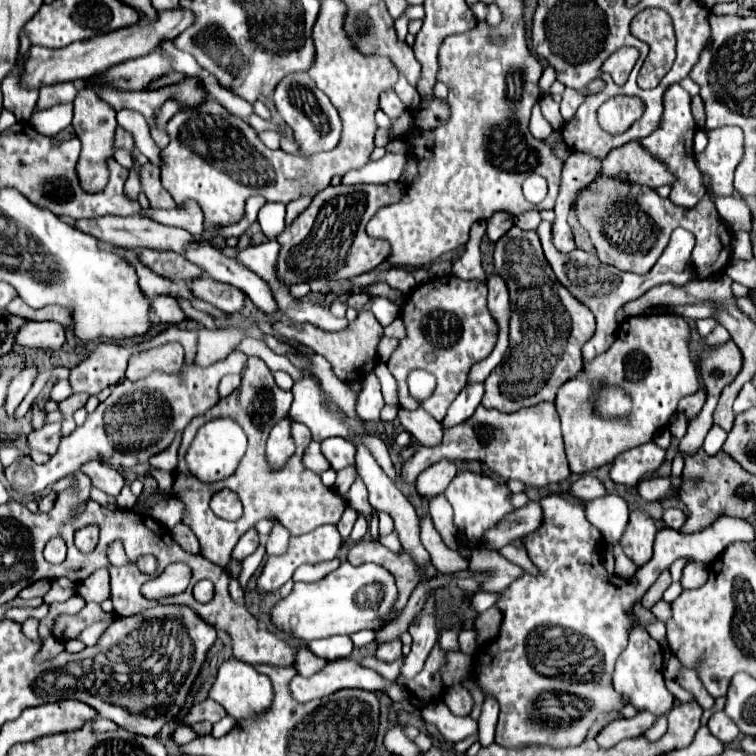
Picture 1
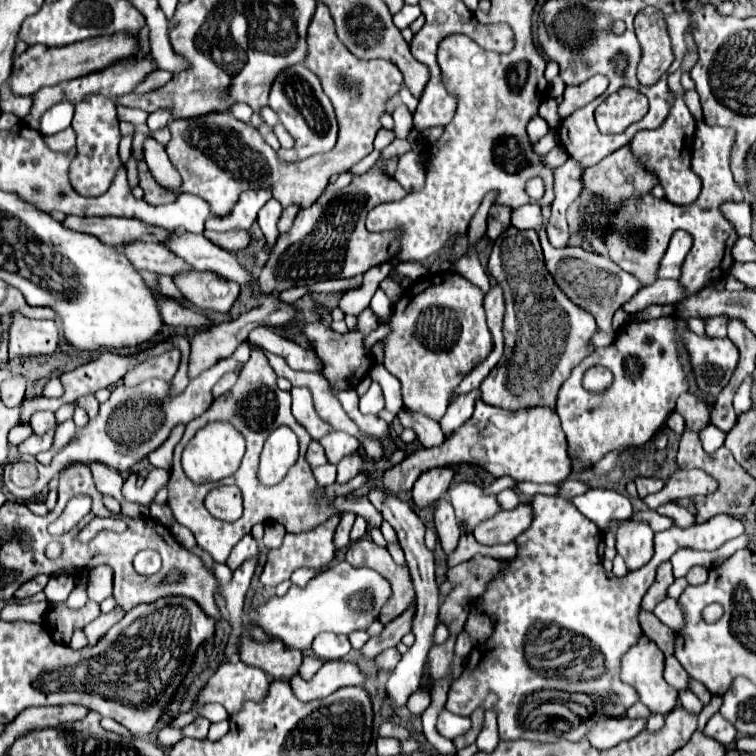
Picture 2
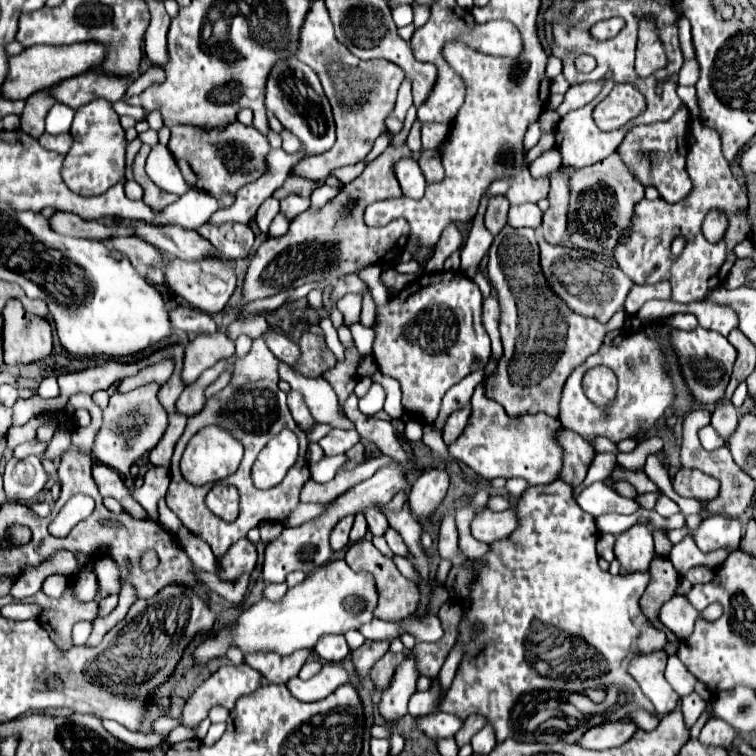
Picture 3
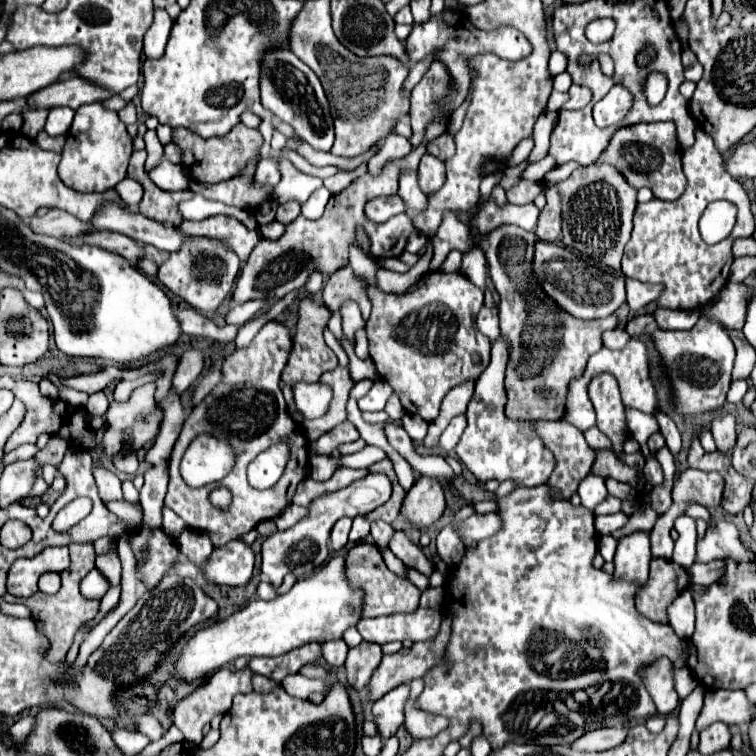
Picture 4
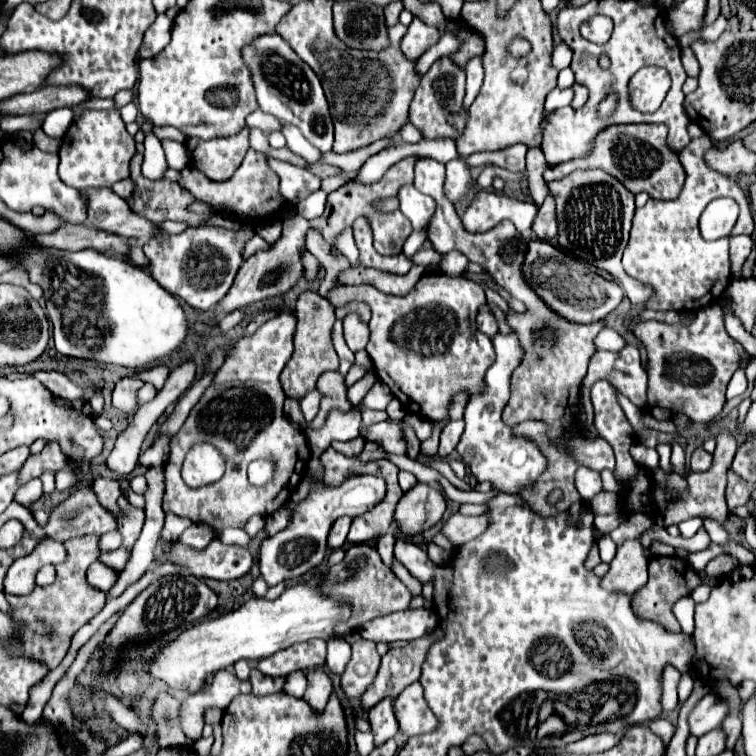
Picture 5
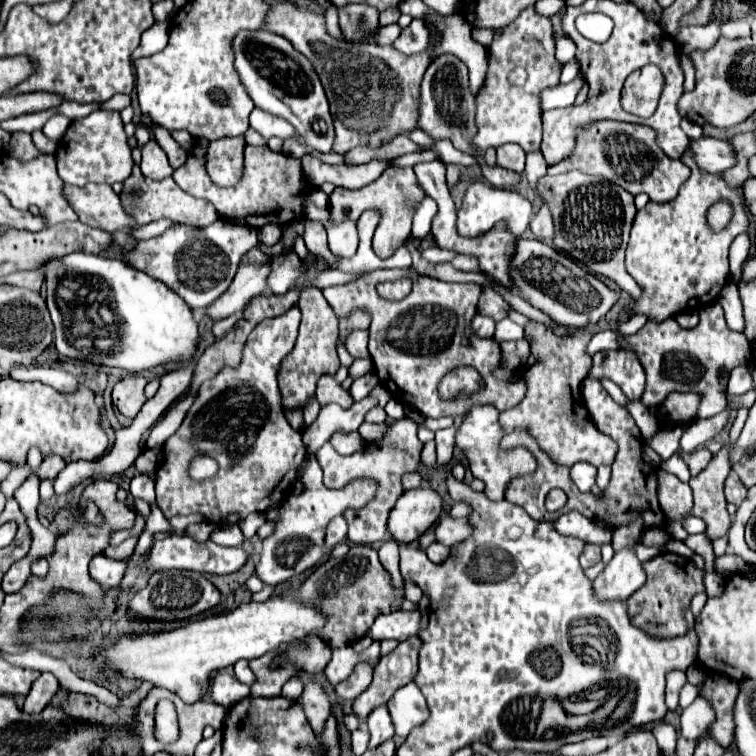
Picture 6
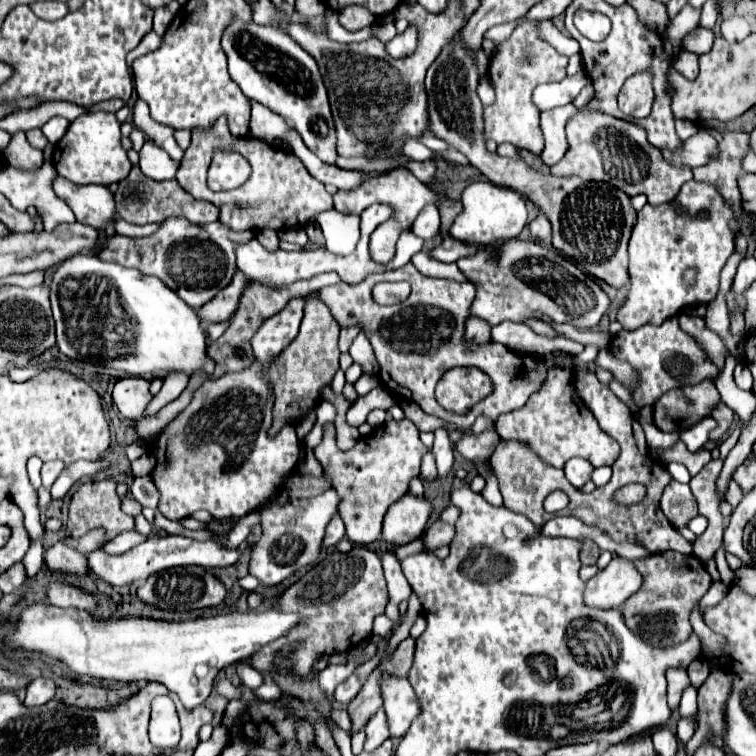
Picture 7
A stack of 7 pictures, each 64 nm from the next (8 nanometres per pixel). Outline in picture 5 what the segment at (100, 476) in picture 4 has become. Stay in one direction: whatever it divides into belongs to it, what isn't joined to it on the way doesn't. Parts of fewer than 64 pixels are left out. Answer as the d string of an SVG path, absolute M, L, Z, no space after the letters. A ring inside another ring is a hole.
M96 478L96 480L92 482L92 492L96 494L98 502L100 502L108 512L112 512L114 516L120 512L116 500L118 500L118 496L122 494L122 490L120 490L120 484L118 484L114 478Z

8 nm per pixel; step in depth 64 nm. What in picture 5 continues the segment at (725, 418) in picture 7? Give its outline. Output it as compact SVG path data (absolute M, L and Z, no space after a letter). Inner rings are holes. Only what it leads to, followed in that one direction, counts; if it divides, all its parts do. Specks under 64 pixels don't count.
M710 304L698 310L690 326L658 320L644 322L636 336L646 348L648 404L686 414L692 422L710 422L722 410L726 386L746 354L742 344L726 332L722 306Z

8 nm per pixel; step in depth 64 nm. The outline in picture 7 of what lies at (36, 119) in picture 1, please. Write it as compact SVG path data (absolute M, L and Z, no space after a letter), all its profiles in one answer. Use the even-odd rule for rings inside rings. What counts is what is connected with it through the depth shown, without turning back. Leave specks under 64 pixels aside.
M52 118L52 120L48 120L42 126L42 132L46 134L46 138L48 138L50 144L56 144L64 136L64 132L68 130L68 126L70 126L70 122L66 118Z

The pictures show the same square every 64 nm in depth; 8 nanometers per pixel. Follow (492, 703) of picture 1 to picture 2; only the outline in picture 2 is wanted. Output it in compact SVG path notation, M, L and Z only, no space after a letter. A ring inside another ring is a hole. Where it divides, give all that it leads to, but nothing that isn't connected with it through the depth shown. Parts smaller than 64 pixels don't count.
M486 712L486 720L484 720L484 728L476 738L476 746L482 752L492 752L496 748L496 744L500 742L498 738L498 728L496 728L496 714L494 712Z

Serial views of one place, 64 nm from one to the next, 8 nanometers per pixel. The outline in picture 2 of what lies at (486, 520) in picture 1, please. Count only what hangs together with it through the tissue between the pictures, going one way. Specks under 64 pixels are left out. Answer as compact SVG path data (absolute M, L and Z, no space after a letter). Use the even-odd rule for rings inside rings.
M470 482L452 484L448 496L450 496L450 504L456 510L456 518L466 520L472 528L500 510L496 496L484 496L482 488Z

